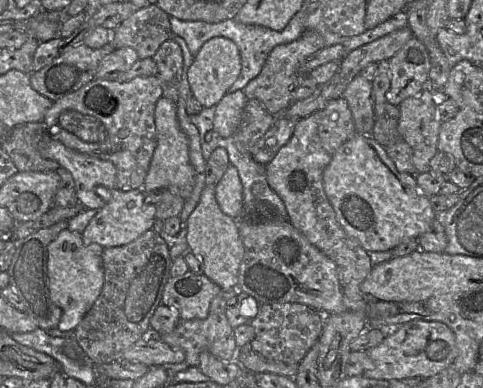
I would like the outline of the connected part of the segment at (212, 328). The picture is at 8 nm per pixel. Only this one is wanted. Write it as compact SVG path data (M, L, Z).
M221 290L213 299L209 314L205 319L180 320L177 326L170 332L157 335L163 342L172 347L179 348L185 353L185 362L189 366L199 365L199 356L203 351L209 351L212 355L223 361L235 360L239 347L234 337L234 328L226 317L226 309L236 303L238 290Z

